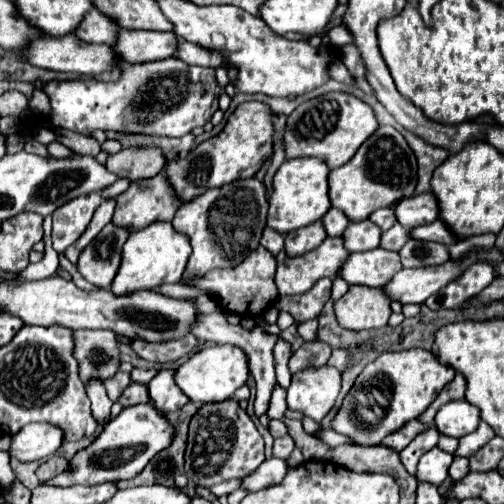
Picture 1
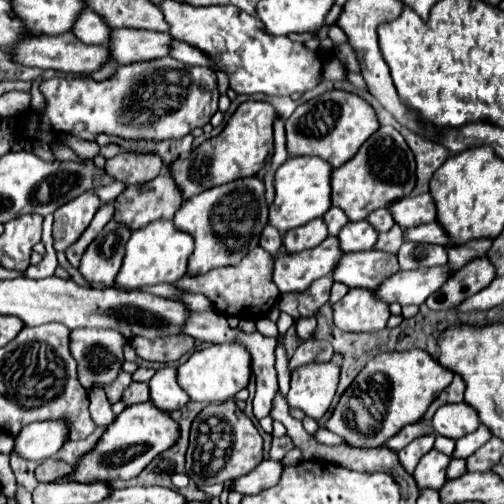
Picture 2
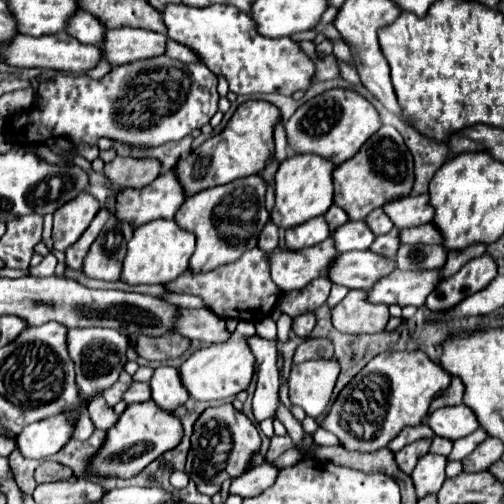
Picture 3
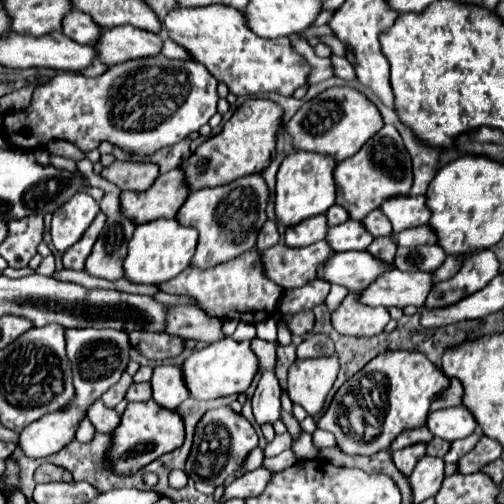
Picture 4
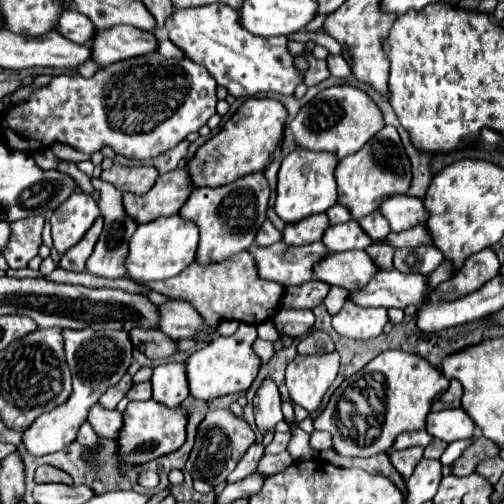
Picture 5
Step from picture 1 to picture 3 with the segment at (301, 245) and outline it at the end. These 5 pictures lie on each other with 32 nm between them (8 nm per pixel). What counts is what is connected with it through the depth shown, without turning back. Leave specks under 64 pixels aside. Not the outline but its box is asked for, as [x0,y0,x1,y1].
[284,216,330,250]

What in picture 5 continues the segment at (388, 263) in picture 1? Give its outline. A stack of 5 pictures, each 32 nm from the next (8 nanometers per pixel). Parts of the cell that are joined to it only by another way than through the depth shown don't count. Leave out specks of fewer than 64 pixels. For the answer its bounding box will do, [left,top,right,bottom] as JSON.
[316,250,380,292]

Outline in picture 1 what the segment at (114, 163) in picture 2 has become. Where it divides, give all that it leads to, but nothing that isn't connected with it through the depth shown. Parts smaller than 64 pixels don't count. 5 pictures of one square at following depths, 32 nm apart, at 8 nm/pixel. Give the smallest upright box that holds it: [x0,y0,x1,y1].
[106,146,166,182]

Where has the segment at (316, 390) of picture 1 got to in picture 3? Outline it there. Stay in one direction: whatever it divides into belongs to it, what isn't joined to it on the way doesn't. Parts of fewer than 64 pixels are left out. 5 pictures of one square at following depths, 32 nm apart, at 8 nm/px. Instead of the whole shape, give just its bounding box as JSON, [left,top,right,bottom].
[290,360,340,418]

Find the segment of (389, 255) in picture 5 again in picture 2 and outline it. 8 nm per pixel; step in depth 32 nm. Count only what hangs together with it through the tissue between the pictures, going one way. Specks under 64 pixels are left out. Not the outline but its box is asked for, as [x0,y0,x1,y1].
[376,224,404,254]

